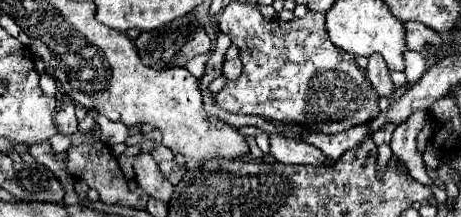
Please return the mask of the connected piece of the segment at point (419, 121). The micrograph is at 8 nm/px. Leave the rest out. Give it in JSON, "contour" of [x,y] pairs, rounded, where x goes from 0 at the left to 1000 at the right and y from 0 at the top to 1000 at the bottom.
{"contour":[[[902,512],[881,548],[881,567],[868,567],[850,622],[846,677],[850,677],[855,714],[881,751],[889,816],[902,825],[907,843],[933,862],[941,834],[924,806],[920,742],[902,696],[902,622],[924,576],[924,530],[928,530],[924,512]]]}

